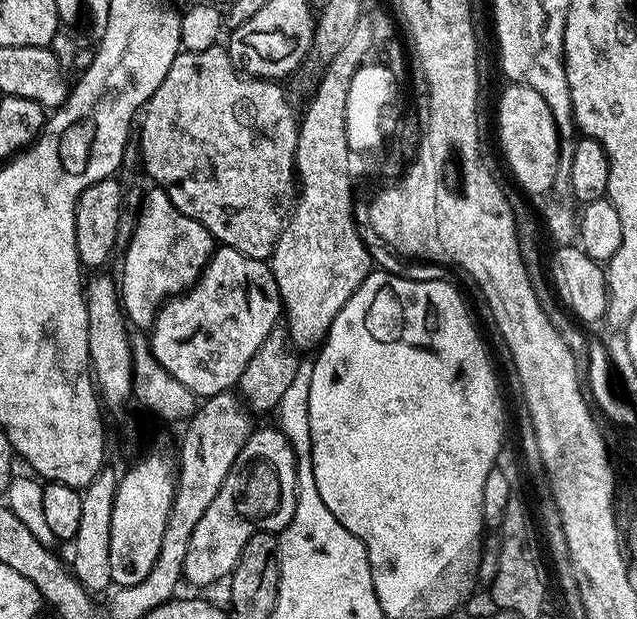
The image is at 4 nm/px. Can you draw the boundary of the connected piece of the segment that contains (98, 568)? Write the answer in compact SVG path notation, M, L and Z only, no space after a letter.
M104 468L92 480L92 484L81 487L81 517L80 526L72 541L74 547L74 564L72 573L86 590L111 589L114 577L112 576L112 512L119 501L118 486L120 490L120 478Z

